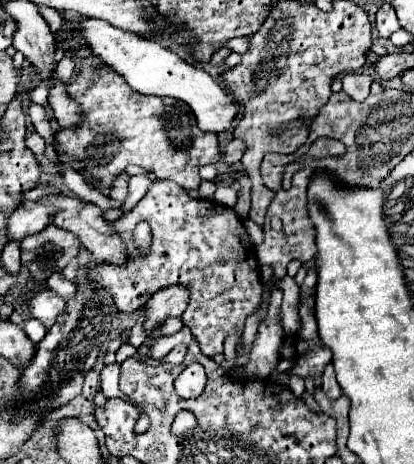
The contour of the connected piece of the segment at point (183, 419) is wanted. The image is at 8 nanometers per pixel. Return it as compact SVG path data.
M179 412L173 420L173 426L171 426L171 434L177 436L177 438L185 438L187 434L191 434L193 430L197 428L197 418L191 416L191 412Z

